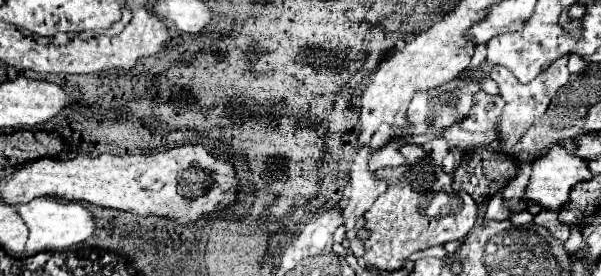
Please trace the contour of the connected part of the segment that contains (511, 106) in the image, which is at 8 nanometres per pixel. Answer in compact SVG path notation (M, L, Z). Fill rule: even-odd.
M562 55L562 57L556 59L544 73L540 73L534 81L530 81L530 83L526 83L526 85L522 85L522 83L520 83L506 67L502 67L502 65L496 65L496 67L492 69L490 77L498 83L500 95L502 95L502 99L504 99L505 103L500 119L500 143L502 143L502 151L508 153L508 151L512 149L512 145L518 143L520 137L536 123L536 119L540 119L540 117L546 113L546 109L548 109L550 99L554 97L554 93L556 93L562 85L566 85L566 81L568 81L568 77L570 77L566 63L568 63L568 55Z

